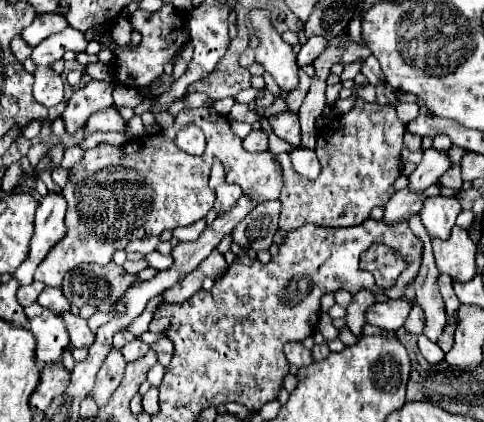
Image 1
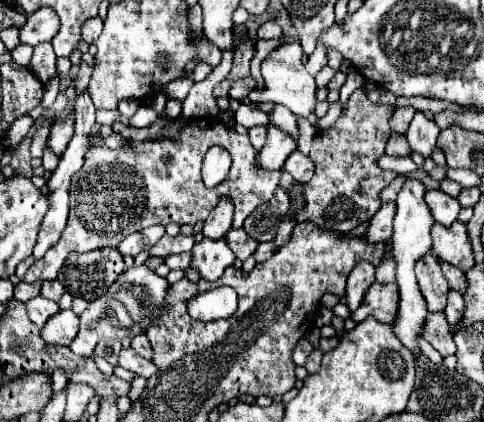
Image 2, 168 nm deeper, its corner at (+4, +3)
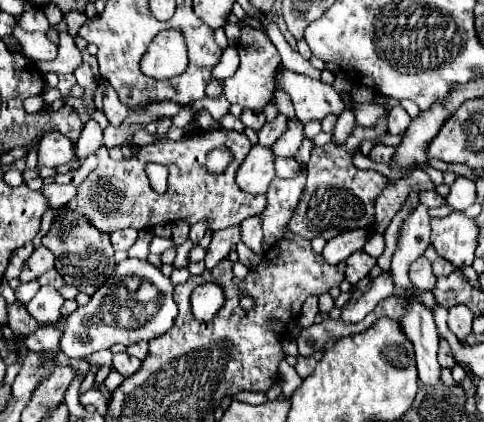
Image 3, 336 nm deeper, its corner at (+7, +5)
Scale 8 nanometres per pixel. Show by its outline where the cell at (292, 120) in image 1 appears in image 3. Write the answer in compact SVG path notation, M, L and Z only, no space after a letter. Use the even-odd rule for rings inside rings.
M253 145L237 171L237 185L247 193L265 193L275 179L275 153L271 147Z

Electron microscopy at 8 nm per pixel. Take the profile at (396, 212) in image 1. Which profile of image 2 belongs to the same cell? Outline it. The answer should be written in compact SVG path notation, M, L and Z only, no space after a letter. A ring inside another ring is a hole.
M384 203L380 207L380 211L370 219L370 225L364 233L368 243L380 243L380 241L388 241L392 237L392 219L396 213L396 205L394 203Z

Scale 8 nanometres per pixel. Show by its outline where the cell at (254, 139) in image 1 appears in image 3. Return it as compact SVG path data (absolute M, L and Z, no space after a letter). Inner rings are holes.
M279 115L279 117L275 117L273 121L265 123L265 125L257 131L259 143L265 145L265 147L271 147L271 145L275 143L275 139L285 131L285 121L287 121L285 115Z

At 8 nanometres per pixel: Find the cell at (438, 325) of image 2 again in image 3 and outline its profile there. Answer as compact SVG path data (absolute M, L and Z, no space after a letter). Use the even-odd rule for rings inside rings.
M443 337L439 339L439 363L441 363L441 367L453 367L455 365L455 359L451 355L451 349L449 349L449 343Z

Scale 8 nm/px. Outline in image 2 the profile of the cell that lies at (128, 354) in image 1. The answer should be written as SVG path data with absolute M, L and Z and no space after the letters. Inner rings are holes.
M122 349L120 351L118 365L124 367L124 369L128 369L128 371L132 371L132 373L136 373L138 377L144 377L144 379L156 375L154 363L148 361L148 359L144 359L144 357L140 357L140 355L136 355L136 351L132 351L132 349Z

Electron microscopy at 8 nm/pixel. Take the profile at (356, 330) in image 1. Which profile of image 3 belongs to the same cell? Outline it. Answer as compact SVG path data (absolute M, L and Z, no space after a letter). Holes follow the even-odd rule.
M357 251L347 259L347 281L351 285L355 285L359 279L363 279L365 275L369 275L369 271L377 265L377 259L373 259L371 255L367 255L365 251Z

